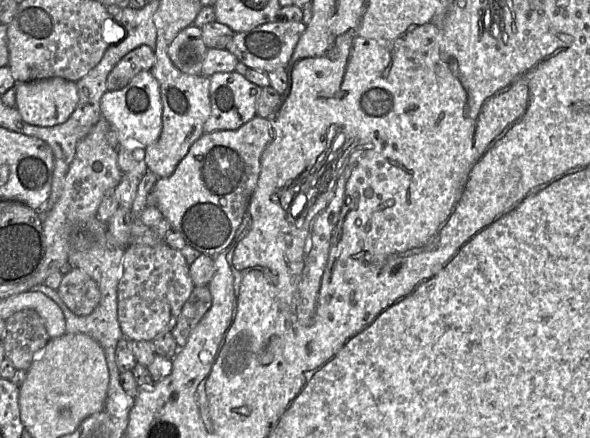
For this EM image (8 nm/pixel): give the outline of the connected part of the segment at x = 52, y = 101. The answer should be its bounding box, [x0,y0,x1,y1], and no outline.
[16,77,78,127]

